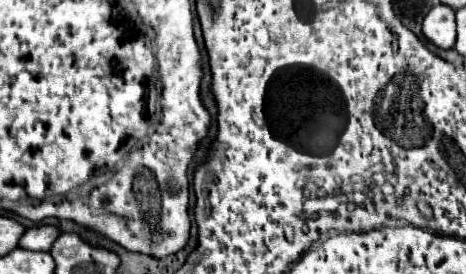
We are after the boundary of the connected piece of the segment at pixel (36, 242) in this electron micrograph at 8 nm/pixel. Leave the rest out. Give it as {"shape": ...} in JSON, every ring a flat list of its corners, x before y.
{"shape":[[40,225,40,227,32,227,24,233,24,237,20,239,20,247,30,249,30,251,50,251,50,247,54,245,54,241,60,237,60,229,54,225]]}

